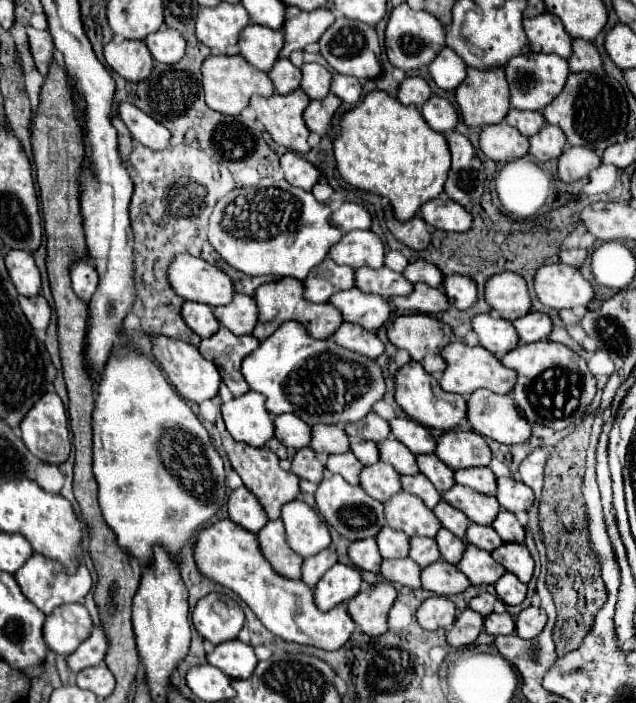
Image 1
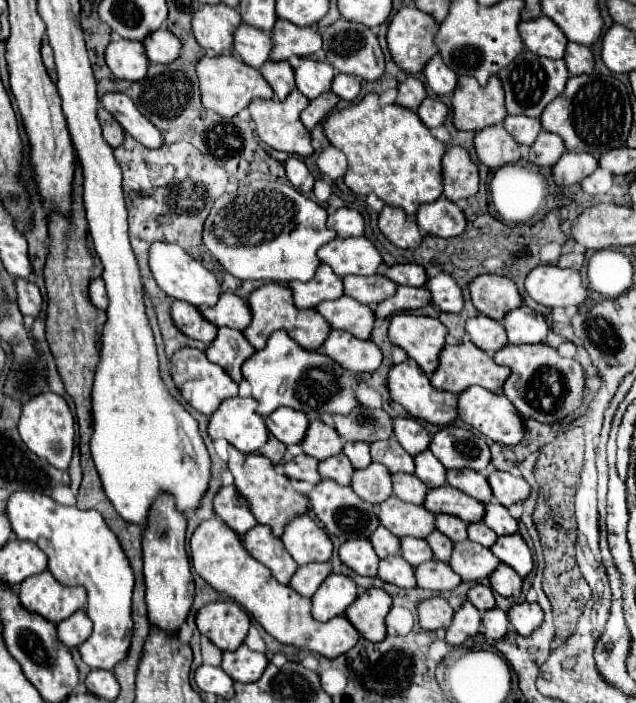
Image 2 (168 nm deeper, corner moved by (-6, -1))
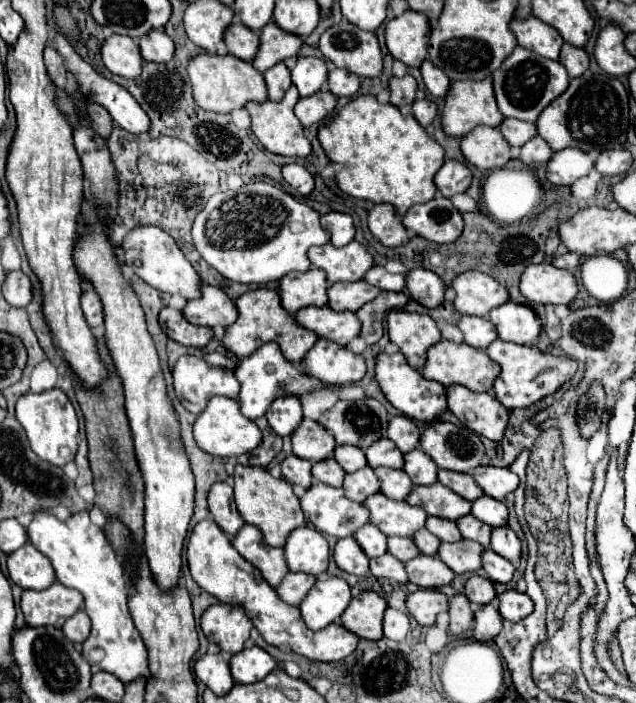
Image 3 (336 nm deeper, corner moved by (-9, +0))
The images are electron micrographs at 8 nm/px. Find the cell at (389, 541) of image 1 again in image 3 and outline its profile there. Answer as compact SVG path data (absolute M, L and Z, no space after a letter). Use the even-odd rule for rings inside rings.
M371 523L363 525L363 529L359 529L359 533L355 533L353 539L359 543L359 547L363 549L363 553L369 559L387 553L387 537L377 527L373 527Z

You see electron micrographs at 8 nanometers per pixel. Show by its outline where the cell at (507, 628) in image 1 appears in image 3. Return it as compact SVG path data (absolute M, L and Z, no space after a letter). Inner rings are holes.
M487 603L487 605L481 605L477 611L475 611L475 627L473 627L473 637L477 641L491 641L499 631L501 631L501 615L499 611L495 609L495 605Z

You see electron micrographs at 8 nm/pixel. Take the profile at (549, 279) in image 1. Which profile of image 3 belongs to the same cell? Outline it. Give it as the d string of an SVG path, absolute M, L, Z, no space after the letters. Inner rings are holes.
M539 263L527 265L519 289L531 303L569 305L577 295L577 281L569 271L557 269L551 263Z

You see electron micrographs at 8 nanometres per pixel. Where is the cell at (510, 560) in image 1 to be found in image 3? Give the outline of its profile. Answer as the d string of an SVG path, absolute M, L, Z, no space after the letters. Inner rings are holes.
M503 525L503 527L491 531L491 549L495 553L499 553L501 557L509 559L513 565L517 565L521 559L521 541L511 531L509 525Z

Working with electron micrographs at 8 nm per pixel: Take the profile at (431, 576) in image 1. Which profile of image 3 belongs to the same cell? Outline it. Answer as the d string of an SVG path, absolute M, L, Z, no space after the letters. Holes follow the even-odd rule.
M419 555L407 561L405 571L411 583L425 589L437 589L449 585L455 577L455 573L447 569L447 565L439 557L429 557L429 555Z

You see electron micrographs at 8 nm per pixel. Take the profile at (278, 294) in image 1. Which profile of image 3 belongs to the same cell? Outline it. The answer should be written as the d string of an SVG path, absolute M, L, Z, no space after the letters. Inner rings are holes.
M257 289L257 291L247 291L243 293L237 301L237 321L225 329L225 337L221 341L221 345L233 353L237 359L245 359L251 353L255 353L263 343L275 341L283 353L283 357L287 357L287 361L291 363L301 363L307 349L311 349L311 345L315 345L317 335L301 329L295 325L293 317L289 313L285 313L285 309L281 307L281 299L279 293L273 289Z

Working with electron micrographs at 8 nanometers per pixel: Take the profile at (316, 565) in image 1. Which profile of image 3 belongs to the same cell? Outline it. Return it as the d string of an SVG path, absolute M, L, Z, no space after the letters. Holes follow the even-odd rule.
M287 573L287 577L283 577L281 585L275 589L277 595L289 603L289 605L299 605L303 601L303 597L307 595L307 591L313 587L315 577L305 575L305 573Z

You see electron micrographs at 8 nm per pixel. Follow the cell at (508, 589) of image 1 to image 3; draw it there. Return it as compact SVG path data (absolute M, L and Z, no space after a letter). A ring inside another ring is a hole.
M485 549L483 551L483 573L491 579L491 581L499 581L499 583L507 583L511 581L515 571L515 565L511 565L507 559L499 557L495 551Z

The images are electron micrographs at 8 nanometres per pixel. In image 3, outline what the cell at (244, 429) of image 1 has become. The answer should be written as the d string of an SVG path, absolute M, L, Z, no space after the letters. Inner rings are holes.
M211 397L205 411L197 417L197 421L193 425L193 437L199 445L199 449L203 449L205 453L223 457L223 459L249 453L261 443L259 427L241 415L235 399L227 399L227 397Z

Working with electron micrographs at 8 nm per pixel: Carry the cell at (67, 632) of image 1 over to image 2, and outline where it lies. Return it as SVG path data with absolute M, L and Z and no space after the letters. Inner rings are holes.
M84 610L74 612L66 620L58 624L58 638L68 648L78 648L82 642L86 642L92 634L92 622L86 616Z

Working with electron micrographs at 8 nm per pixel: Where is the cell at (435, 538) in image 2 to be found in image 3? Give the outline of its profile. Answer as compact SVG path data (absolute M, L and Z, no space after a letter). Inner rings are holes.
M419 529L419 533L415 533L413 537L415 545L419 547L419 551L423 555L437 555L437 549L439 549L439 541L433 533L429 533L427 529Z

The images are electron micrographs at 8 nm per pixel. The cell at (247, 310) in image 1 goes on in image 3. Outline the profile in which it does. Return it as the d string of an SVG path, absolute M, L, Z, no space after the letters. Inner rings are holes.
M205 283L201 285L201 297L195 301L187 301L181 313L193 325L211 327L219 342L225 335L225 329L237 319L235 303L219 287L211 287Z

